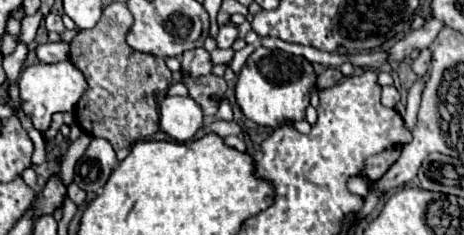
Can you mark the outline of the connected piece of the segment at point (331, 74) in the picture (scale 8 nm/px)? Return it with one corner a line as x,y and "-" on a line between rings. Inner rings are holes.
326,67
324,73
318,77
318,87
320,87
320,89
326,89
326,87
336,85
336,83
342,81
342,79
344,79
344,75
342,75
340,69
336,69
336,67

